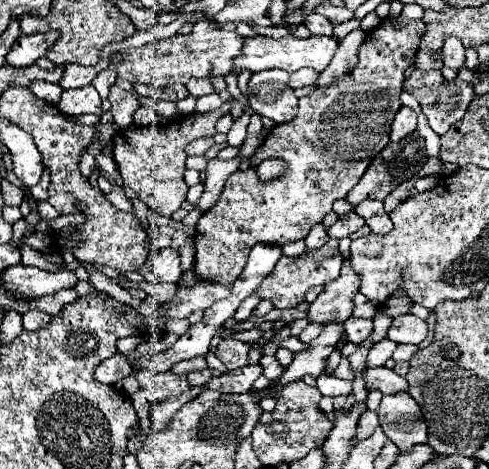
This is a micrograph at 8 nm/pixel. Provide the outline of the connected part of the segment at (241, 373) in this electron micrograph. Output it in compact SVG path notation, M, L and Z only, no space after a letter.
M255 364L255 366L243 366L239 370L233 370L233 372L225 372L223 376L219 378L213 378L209 380L207 384L203 384L205 390L219 390L222 393L231 394L243 394L247 392L253 382L261 376L261 366Z

